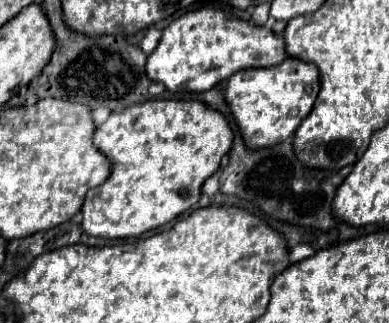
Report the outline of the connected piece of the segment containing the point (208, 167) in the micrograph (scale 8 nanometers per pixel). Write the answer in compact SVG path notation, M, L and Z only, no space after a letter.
M149 100L145 104L113 112L107 122L97 128L93 142L111 160L113 172L105 184L87 192L81 208L81 226L91 236L129 238L159 228L197 204L203 182L217 172L221 158L231 150L233 130L221 112L199 100Z

